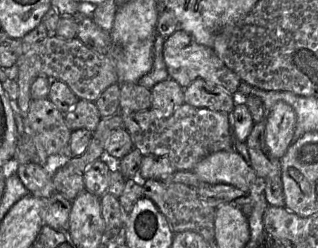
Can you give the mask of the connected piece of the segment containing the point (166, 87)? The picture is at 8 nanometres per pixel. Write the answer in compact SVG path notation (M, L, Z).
M174 79L157 83L152 90L152 109L161 117L171 117L185 103L185 88Z

